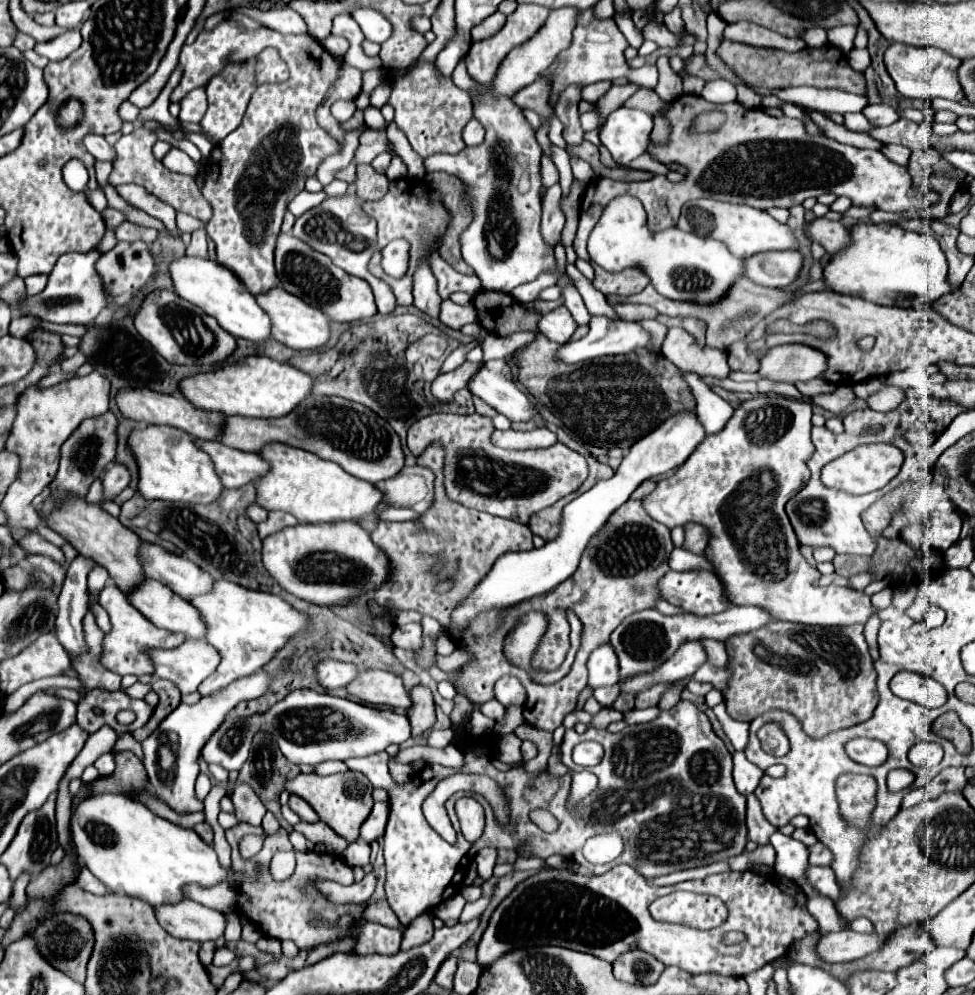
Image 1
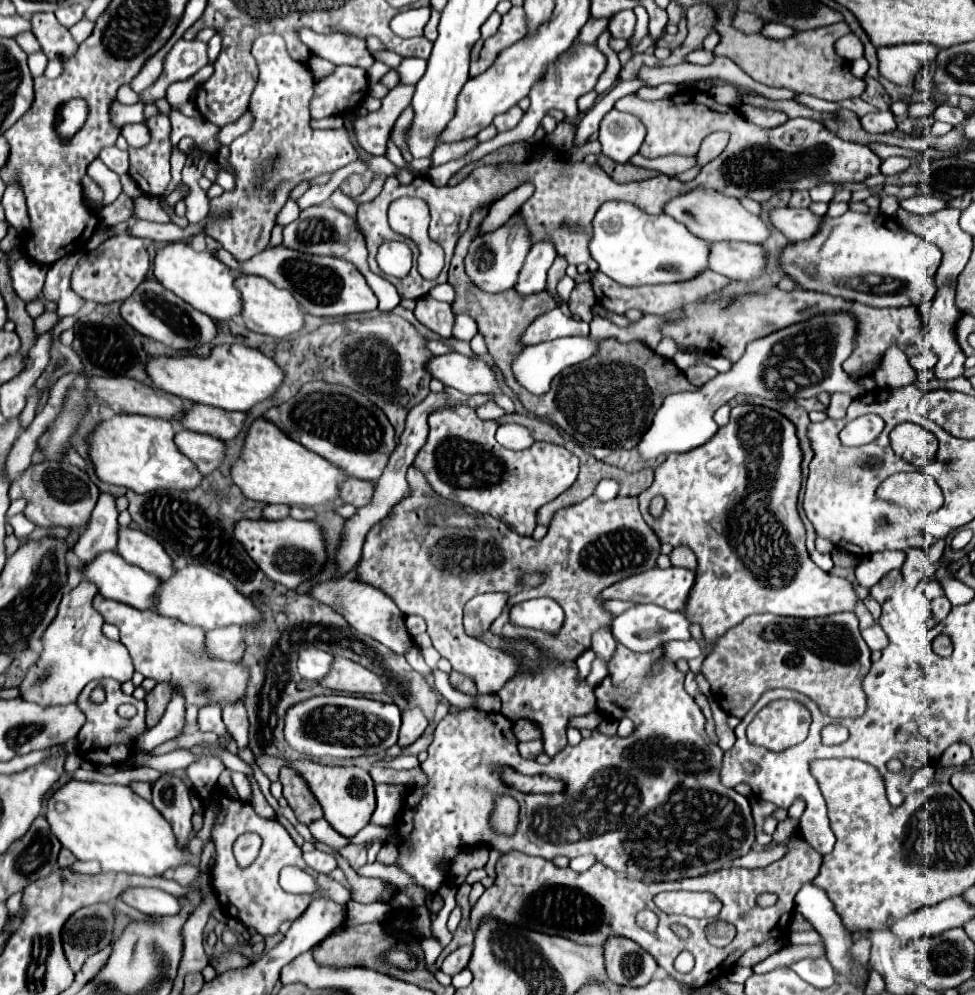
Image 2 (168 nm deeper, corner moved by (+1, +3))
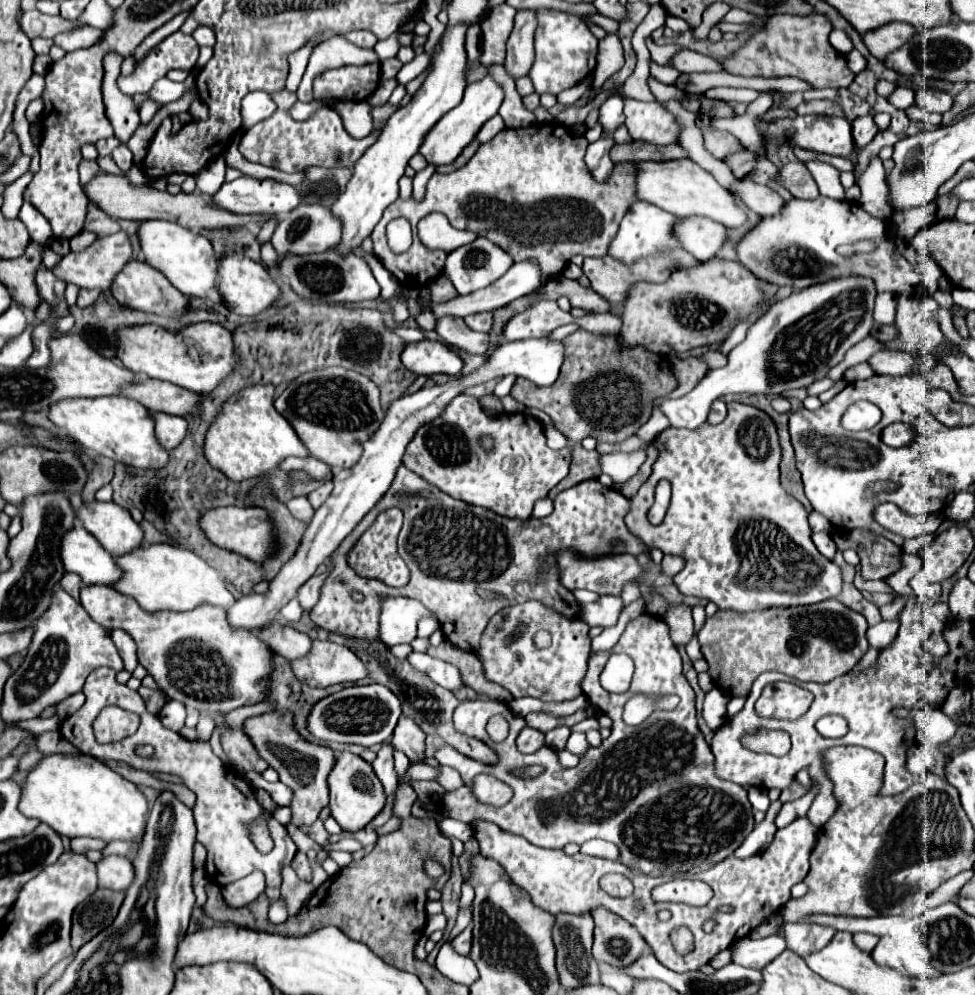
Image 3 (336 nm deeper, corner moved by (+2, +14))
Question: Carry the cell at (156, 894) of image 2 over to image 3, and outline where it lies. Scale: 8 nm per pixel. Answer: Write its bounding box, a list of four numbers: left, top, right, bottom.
[97,855,135,891]

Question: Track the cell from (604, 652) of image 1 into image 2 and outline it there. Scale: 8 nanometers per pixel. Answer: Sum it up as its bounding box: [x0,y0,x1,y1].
[592,628,616,662]

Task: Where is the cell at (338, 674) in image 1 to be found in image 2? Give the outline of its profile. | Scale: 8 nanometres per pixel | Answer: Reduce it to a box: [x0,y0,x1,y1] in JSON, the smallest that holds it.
[298,648,334,680]

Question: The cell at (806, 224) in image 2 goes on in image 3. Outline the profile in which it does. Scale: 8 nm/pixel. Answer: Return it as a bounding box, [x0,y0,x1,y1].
[733,179,787,217]

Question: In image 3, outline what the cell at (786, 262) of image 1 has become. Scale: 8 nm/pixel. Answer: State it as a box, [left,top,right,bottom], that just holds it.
[675,217,727,261]

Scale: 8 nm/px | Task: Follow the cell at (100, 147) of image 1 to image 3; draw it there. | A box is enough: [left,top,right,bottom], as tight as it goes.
[111,145,133,173]

